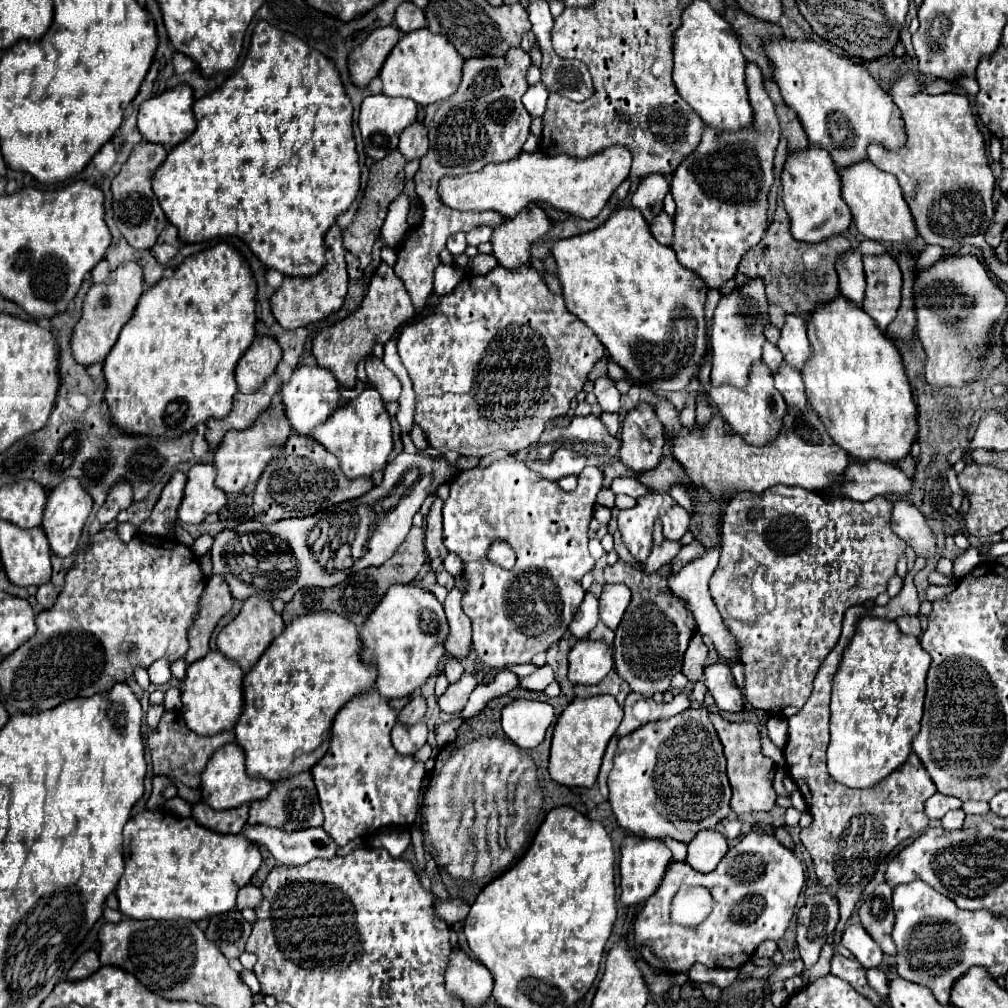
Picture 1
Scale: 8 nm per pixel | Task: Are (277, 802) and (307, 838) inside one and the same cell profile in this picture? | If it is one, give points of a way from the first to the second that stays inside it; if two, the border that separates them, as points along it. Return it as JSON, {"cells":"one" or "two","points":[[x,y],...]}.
{"cells":"two","points":[[247,824],[249,826],[265,825],[266,827],[283,829],[284,831],[289,832],[301,831],[302,829],[309,829],[312,827],[322,826]]}

